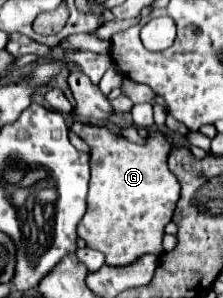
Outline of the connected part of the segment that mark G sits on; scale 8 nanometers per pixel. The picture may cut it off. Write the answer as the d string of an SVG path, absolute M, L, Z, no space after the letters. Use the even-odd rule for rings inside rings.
M74 121L70 127L80 139L90 145L90 187L88 187L88 209L78 225L78 237L88 243L88 247L98 249L106 255L106 265L130 265L144 253L162 253L162 237L164 227L170 223L176 201L180 197L180 185L176 175L168 169L166 157L170 151L170 143L162 133L150 133L146 145L130 143L124 137L118 137L106 127L88 125L82 121Z

